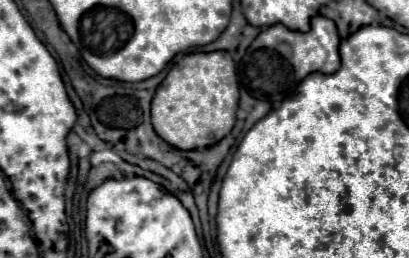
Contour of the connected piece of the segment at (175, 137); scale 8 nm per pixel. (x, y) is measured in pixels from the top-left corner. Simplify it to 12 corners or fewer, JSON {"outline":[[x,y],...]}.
{"outline":[[226,51],[180,57],[152,99],[154,131],[204,149],[236,121]]}

